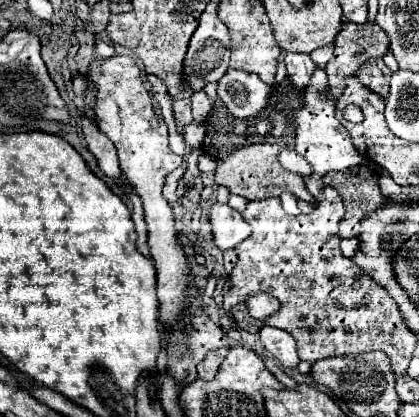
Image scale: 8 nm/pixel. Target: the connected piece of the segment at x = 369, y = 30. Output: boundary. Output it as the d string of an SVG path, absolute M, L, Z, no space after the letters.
M345 21L337 39L335 51L329 59L325 71L329 77L331 95L339 99L343 93L343 79L355 75L355 71L371 57L383 57L389 51L387 33L373 21L363 25Z

